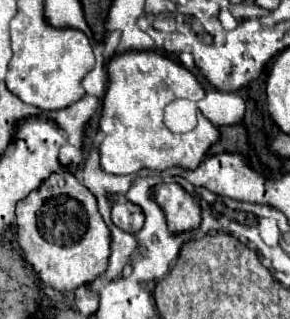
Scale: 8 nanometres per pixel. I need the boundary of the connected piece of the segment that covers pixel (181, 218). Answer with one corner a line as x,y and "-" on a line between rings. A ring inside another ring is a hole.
159,184
153,190
157,204
165,210
169,230
173,234
199,228
201,208
193,194
185,192
179,184

